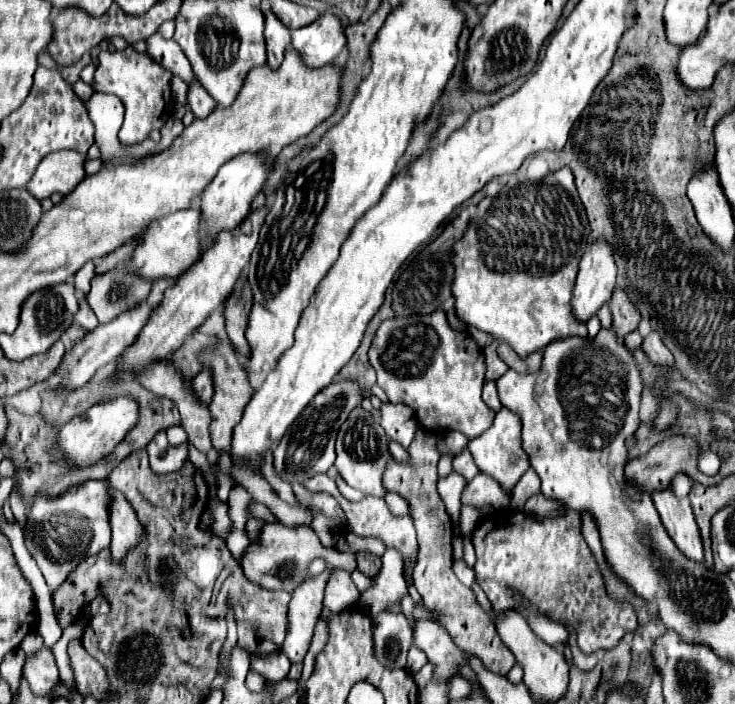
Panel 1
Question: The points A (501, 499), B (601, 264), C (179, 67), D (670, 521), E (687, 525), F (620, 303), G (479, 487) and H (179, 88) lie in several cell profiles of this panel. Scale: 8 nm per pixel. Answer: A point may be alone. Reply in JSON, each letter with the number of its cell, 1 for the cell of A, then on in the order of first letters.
{"A":1,"B":2,"C":3,"D":4,"E":4,"F":5,"G":1,"H":6}

